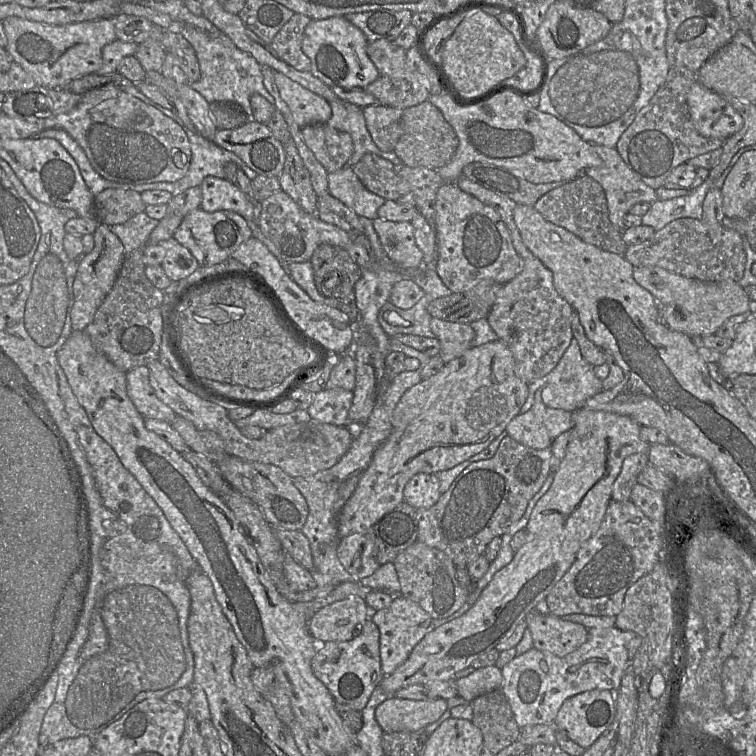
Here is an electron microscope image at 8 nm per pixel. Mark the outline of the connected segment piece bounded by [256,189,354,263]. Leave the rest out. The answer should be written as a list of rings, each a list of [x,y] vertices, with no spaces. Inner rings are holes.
[[[281,189],[256,204],[256,224],[278,248],[281,261],[284,263],[310,261],[314,250],[320,244],[330,244],[347,249],[354,240],[351,232],[320,220],[316,214],[305,212]]]

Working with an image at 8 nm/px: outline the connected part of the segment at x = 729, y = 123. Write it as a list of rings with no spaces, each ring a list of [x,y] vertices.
[[[698,81],[687,94],[687,105],[693,124],[703,137],[726,140],[744,125],[742,116],[723,96]]]

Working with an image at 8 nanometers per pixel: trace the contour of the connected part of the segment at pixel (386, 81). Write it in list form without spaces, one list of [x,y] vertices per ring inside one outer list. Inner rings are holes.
[[[379,39],[368,43],[367,55],[378,70],[378,77],[366,86],[365,90],[372,94],[381,105],[406,109],[428,100],[430,96],[429,82],[424,75],[407,68],[405,49],[393,41]]]

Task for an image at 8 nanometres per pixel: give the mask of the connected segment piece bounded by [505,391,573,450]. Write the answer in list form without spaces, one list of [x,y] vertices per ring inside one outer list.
[[[537,391],[531,409],[515,416],[505,431],[517,442],[541,450],[551,448],[553,441],[572,427],[572,412],[546,406]]]

